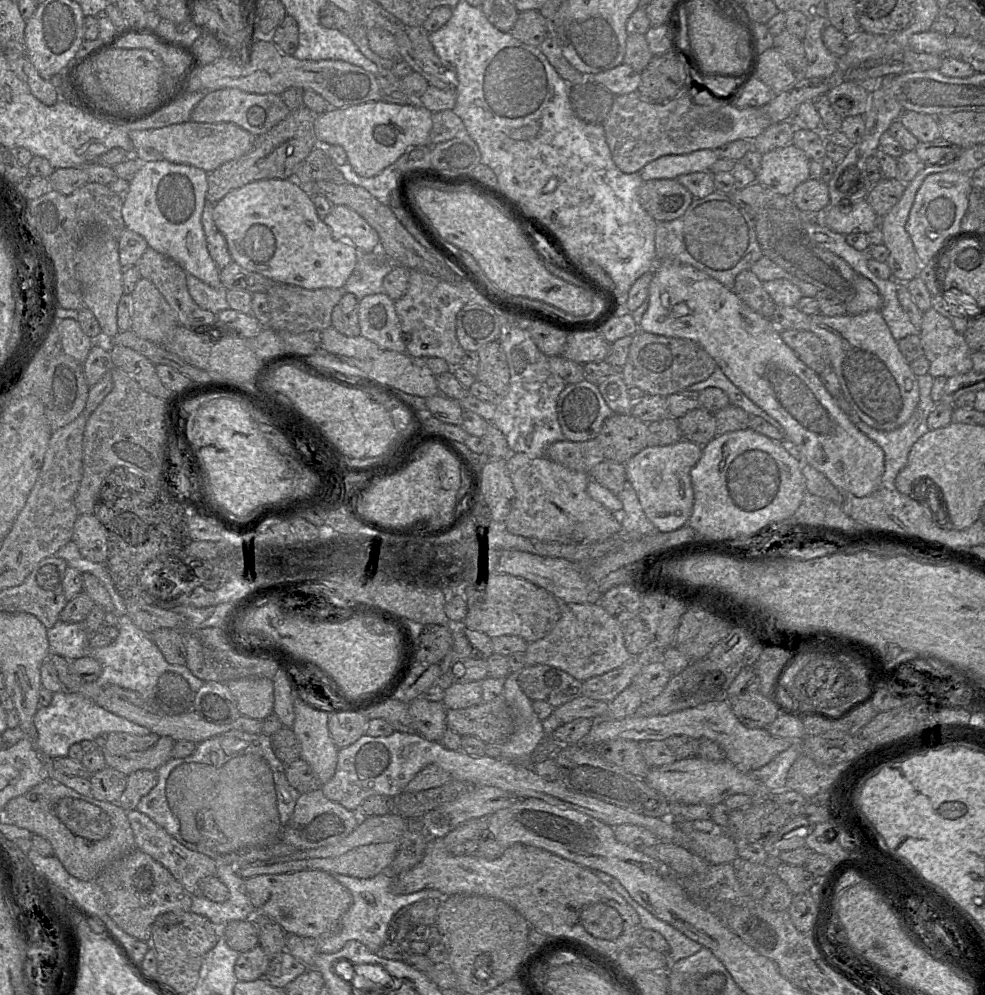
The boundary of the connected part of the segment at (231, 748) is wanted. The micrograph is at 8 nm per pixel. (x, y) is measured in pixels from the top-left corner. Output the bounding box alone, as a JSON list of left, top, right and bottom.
[135,730,301,862]

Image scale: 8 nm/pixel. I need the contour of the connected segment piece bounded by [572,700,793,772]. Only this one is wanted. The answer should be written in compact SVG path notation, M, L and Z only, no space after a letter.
M717 700L667 715L643 717L634 714L618 720L608 717L599 726L592 727L589 733L580 741L580 744L572 745L591 745L615 739L635 742L645 740L664 741L672 736L688 736L693 739L710 739L716 742L725 751L726 760L742 772L755 772L788 749L793 742L793 740L770 734L766 728L745 726L734 714L728 700Z

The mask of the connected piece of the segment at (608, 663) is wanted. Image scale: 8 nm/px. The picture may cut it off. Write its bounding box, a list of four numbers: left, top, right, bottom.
[525,603,631,682]

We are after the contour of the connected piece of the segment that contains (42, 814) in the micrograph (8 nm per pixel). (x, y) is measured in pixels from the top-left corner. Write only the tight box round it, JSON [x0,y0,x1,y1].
[3,778,136,881]

